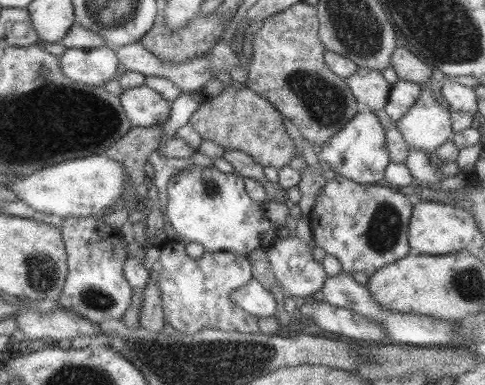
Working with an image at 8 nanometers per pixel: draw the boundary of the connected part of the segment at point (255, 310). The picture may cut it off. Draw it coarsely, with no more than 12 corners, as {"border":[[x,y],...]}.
{"border":[[253,278],[229,300],[257,319],[276,312],[272,294]]}

